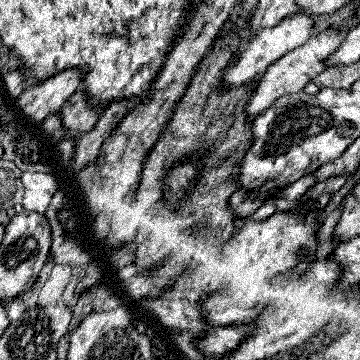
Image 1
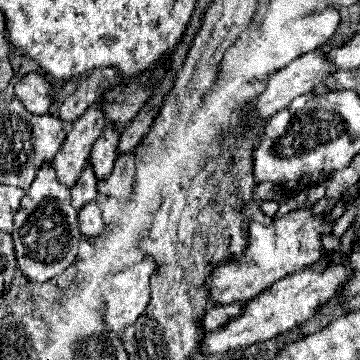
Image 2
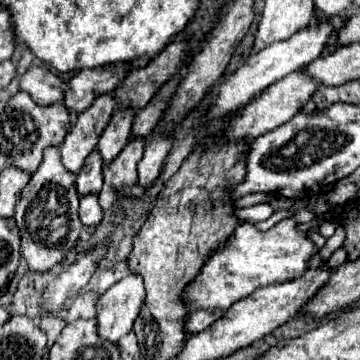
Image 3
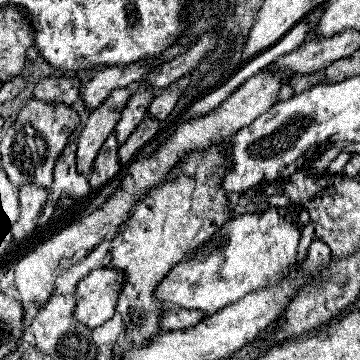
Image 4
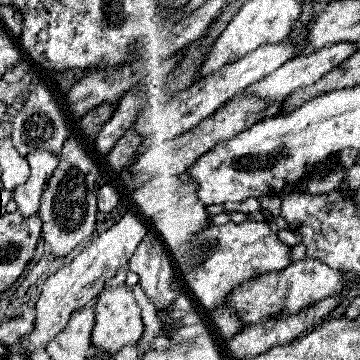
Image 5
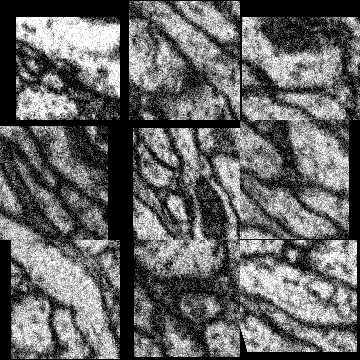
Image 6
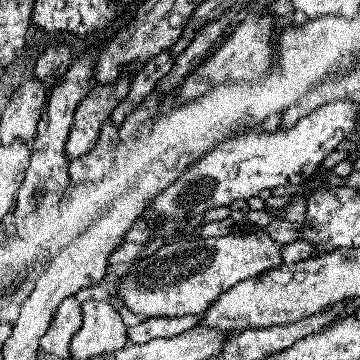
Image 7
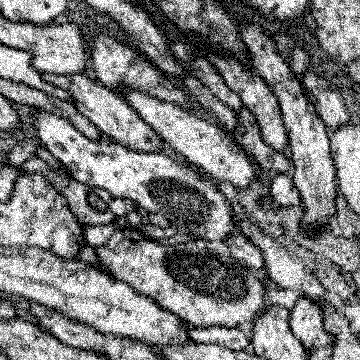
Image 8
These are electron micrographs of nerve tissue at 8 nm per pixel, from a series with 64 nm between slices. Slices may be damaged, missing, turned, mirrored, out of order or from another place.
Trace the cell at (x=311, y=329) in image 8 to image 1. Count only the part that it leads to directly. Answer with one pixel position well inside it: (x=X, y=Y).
(x=101, y=347)

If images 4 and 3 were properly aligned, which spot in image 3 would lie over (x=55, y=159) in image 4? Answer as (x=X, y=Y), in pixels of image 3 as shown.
(x=43, y=145)

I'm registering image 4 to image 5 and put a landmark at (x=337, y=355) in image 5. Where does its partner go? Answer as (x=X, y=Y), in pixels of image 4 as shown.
(x=359, y=349)

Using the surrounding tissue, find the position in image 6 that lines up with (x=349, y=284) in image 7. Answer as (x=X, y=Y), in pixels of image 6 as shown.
(x=260, y=287)

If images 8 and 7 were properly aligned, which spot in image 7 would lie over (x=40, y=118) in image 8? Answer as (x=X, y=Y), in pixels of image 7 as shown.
(x=332, y=120)

